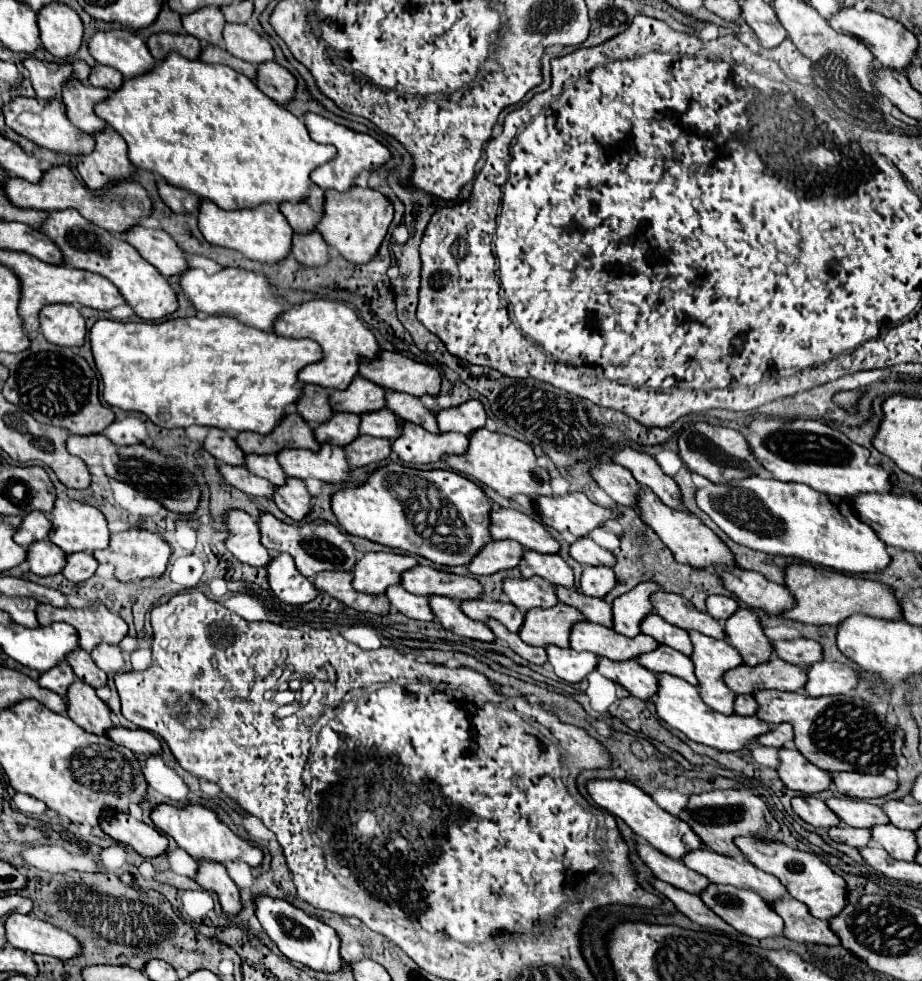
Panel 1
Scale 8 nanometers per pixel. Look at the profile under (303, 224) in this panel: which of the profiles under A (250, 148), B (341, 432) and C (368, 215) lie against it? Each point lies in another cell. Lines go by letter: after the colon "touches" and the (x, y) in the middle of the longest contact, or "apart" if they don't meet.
A: touches (299, 199)
B: apart
C: touches (322, 210)

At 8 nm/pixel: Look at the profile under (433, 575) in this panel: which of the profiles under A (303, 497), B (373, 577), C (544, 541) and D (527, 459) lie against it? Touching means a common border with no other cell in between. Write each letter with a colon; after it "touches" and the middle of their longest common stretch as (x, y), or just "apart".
A: apart
B: touches (406, 572)
C: apart
D: apart

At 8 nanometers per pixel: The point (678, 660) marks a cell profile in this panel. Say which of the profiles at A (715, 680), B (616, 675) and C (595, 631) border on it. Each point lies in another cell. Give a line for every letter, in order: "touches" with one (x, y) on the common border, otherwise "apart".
A: touches (694, 671)
B: touches (646, 667)
C: touches (649, 651)

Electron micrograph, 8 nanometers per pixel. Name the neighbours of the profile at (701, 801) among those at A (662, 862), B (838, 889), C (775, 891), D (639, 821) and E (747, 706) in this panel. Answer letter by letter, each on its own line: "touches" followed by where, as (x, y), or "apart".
A: apart
B: touches (744, 835)
C: touches (722, 853)
D: touches (691, 829)
E: apart

